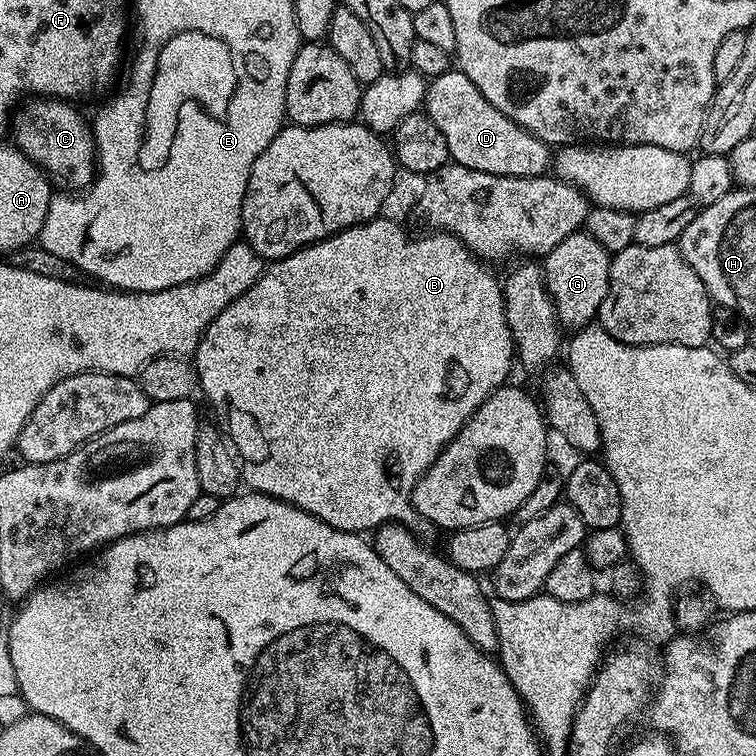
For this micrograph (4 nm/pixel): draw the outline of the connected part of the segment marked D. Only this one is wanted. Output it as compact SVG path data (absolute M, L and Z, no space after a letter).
M450 70L441 76L431 77L422 108L430 122L442 130L449 157L470 170L499 176L543 176L553 163L549 145L506 118L502 110L494 110L494 106L482 98L482 90L478 90L464 72Z

